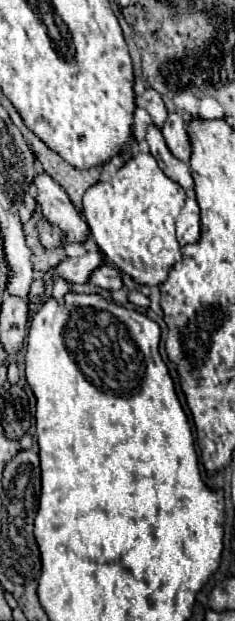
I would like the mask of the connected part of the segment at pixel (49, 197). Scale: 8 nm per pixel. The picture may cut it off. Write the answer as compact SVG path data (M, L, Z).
M40 174L34 184L38 188L36 202L42 206L44 218L62 230L62 234L66 236L66 244L82 244L88 238L90 228L80 210L68 198L66 190L48 174Z

